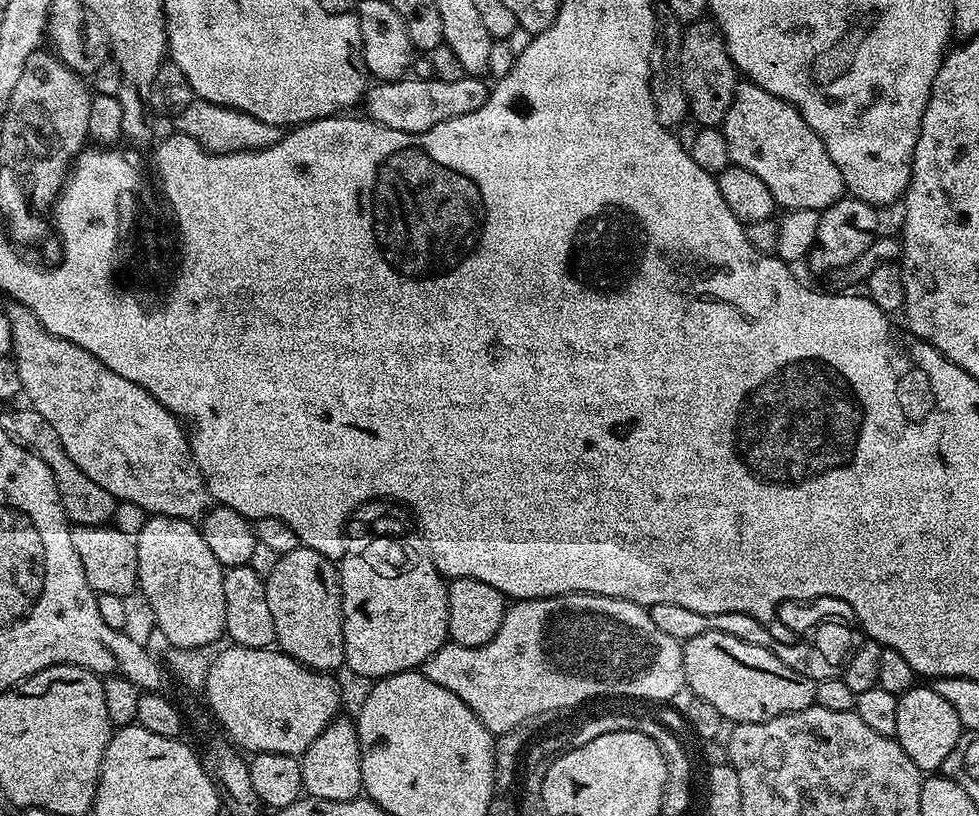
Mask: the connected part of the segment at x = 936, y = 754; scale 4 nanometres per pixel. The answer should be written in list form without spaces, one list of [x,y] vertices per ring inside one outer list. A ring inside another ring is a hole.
[[[913,686],[898,698],[898,730],[894,739],[906,750],[910,762],[918,766],[921,773],[932,774],[940,769],[950,750],[960,741],[962,725],[954,706],[938,695],[930,686]]]

